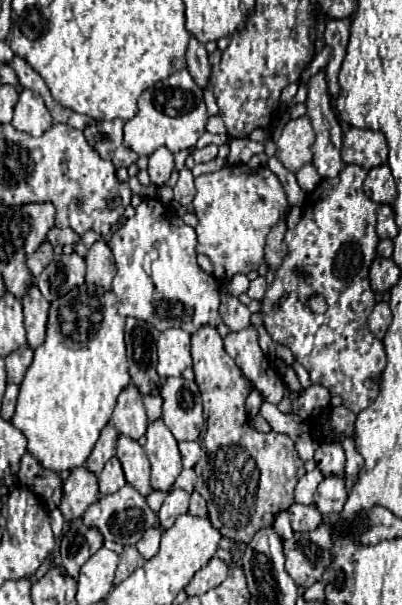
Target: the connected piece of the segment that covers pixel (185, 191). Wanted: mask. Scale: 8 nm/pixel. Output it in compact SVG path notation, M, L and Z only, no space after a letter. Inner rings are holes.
M189 169L179 171L179 179L177 179L177 185L173 187L173 191L175 191L175 201L179 201L183 207L191 205L193 195L195 195L195 185L193 185L193 175Z

